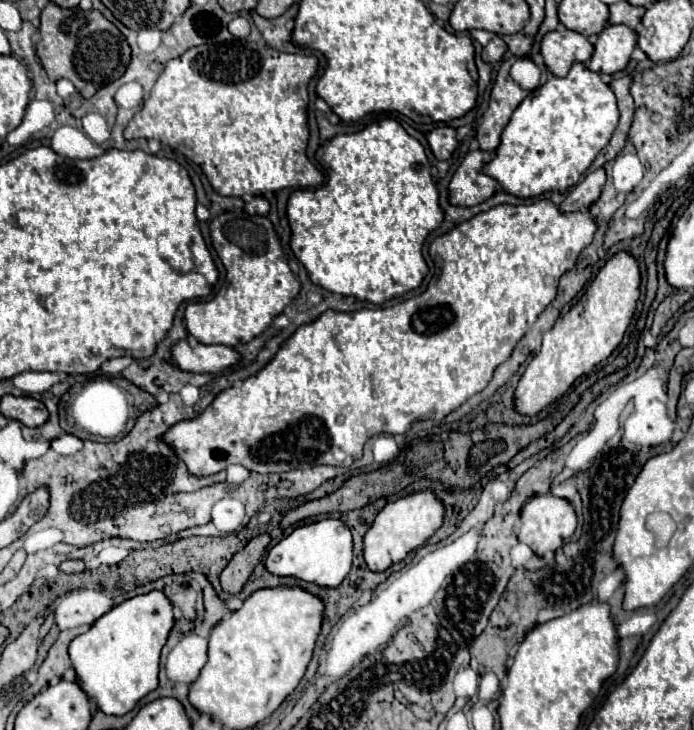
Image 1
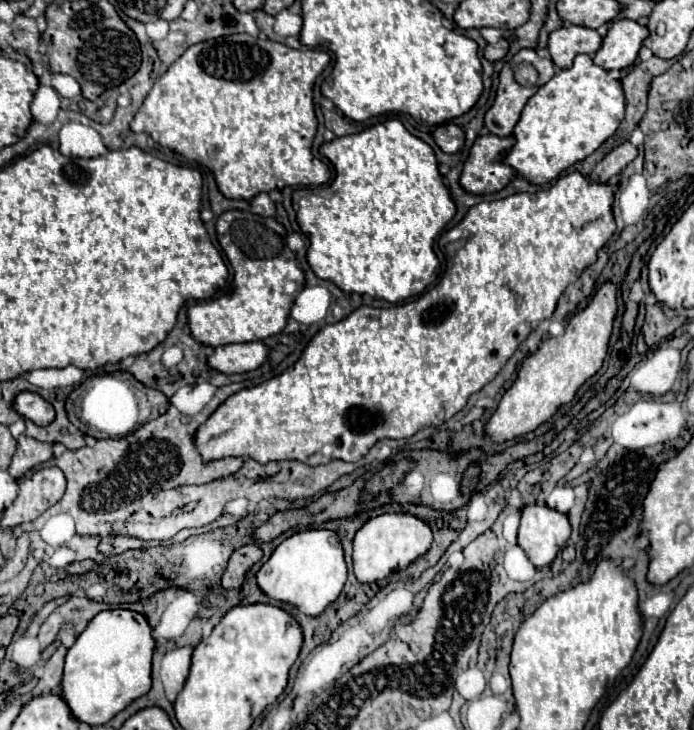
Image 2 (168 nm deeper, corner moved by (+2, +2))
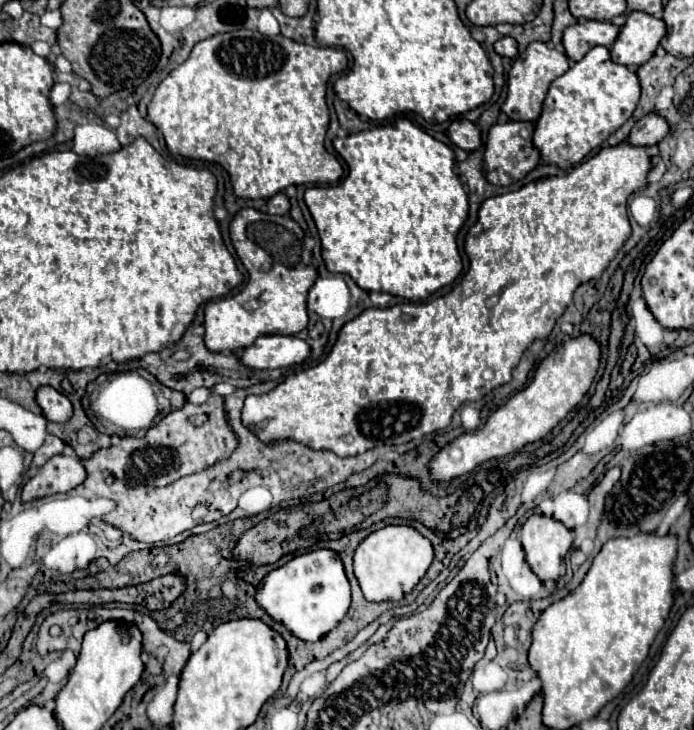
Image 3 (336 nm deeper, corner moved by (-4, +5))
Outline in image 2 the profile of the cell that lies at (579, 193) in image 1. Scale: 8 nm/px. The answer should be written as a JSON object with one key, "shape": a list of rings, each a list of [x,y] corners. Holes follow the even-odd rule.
{"shape":[[[626,142],[626,144],[622,144],[622,146],[618,146],[618,148],[614,148],[610,154],[606,154],[604,156],[604,160],[600,160],[596,166],[594,166],[594,170],[590,172],[590,180],[592,182],[600,182],[600,184],[608,184],[610,182],[610,178],[614,178],[616,174],[620,174],[620,170],[628,164],[628,162],[632,162],[634,158],[636,158],[636,146],[634,144],[630,144],[630,142]]]}

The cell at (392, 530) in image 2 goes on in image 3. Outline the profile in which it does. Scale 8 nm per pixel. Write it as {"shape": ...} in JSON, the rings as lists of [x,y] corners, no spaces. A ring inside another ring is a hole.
{"shape":[[[390,525],[368,535],[354,553],[354,575],[364,597],[372,603],[400,601],[410,593],[428,571],[434,559],[432,545],[416,529],[404,525]]]}

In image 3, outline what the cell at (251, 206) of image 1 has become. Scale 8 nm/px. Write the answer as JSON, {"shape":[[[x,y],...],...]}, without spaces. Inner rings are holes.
{"shape":[[[284,193],[280,195],[274,195],[270,201],[268,201],[268,213],[270,215],[286,215],[290,211],[290,201]]]}

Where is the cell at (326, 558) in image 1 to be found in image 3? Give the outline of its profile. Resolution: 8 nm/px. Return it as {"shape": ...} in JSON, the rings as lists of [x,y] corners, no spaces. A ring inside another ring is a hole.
{"shape":[[[318,549],[288,561],[262,579],[256,589],[256,603],[274,623],[282,623],[294,637],[308,643],[322,639],[340,625],[350,607],[350,585],[340,557],[330,549]]]}

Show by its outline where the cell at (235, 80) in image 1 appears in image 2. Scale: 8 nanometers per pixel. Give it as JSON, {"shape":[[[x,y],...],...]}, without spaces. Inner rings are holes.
{"shape":[[[232,34],[194,44],[152,86],[130,122],[130,130],[146,132],[160,146],[172,148],[184,158],[210,168],[218,190],[226,198],[250,200],[260,192],[282,190],[286,186],[322,186],[330,180],[330,168],[314,160],[310,152],[318,128],[312,86],[328,62],[330,56],[322,50],[294,50],[280,42],[248,34]]]}

